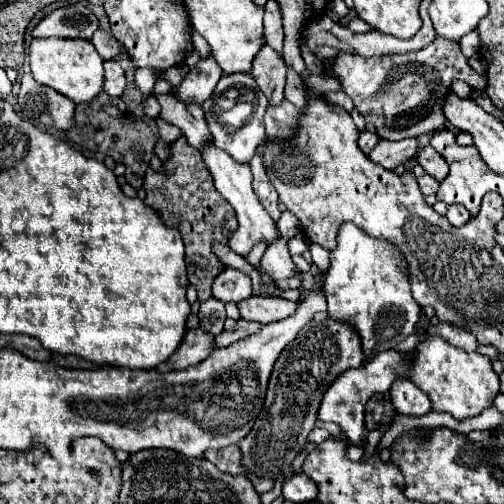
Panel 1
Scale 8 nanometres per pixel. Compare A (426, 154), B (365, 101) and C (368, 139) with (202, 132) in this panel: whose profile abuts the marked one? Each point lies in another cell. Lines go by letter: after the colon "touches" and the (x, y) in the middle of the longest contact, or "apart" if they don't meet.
A: apart
B: apart
C: apart

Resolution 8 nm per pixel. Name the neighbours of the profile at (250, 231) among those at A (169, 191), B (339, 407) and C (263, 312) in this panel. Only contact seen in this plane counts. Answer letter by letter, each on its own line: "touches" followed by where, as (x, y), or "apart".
A: touches (219, 194)
B: apart
C: apart

